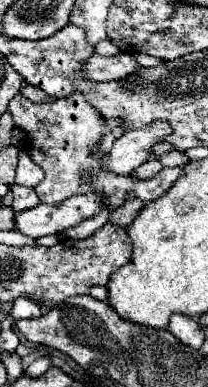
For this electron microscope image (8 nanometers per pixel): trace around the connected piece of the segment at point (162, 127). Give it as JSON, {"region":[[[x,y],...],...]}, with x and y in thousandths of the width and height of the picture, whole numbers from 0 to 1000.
{"region":[[[736,315],[736,326],[697,326],[678,336],[630,336],[553,362],[543,382],[495,413],[495,434],[553,450],[630,450],[688,419],[716,413],[726,382],[755,367],[784,367],[832,331],[803,315]]]}

